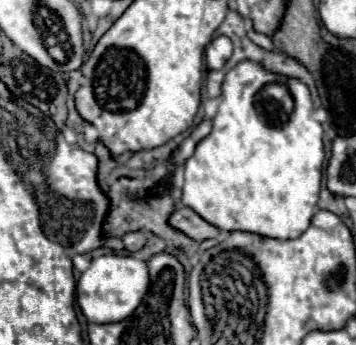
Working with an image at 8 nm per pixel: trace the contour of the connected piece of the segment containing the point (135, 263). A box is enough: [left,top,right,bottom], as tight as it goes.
[76,254,150,324]

